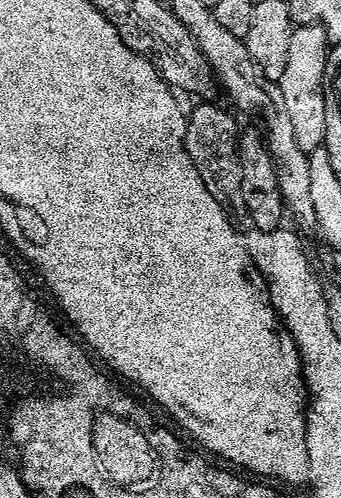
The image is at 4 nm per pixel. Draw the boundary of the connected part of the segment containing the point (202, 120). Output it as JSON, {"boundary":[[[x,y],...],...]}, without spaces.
{"boundary":[[[200,102],[192,112],[189,111],[188,124],[185,127],[186,156],[191,158],[202,182],[206,182],[206,190],[217,194],[225,192],[228,198],[234,198],[242,190],[242,170],[240,169],[239,133],[240,126],[237,126],[235,118],[226,110],[214,105],[214,102]]]}

